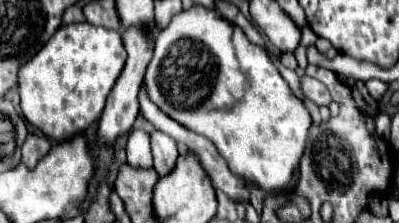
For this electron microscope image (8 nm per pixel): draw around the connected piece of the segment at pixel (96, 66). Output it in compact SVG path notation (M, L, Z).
M75 23L61 25L59 31L49 39L49 43L19 69L19 97L21 97L21 115L27 123L39 129L43 135L51 137L55 143L67 141L77 133L85 131L91 123L101 117L105 107L105 99L113 89L127 53L121 41L119 31L107 31L103 27L95 27L91 23Z

